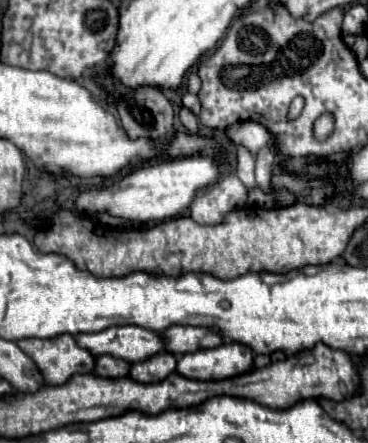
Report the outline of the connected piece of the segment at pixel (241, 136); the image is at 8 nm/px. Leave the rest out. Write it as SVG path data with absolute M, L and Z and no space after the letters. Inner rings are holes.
M241 121L241 123L233 123L225 129L225 135L231 143L235 145L243 145L247 147L253 155L265 147L271 139L269 131L261 125L261 123L255 123L255 121Z

